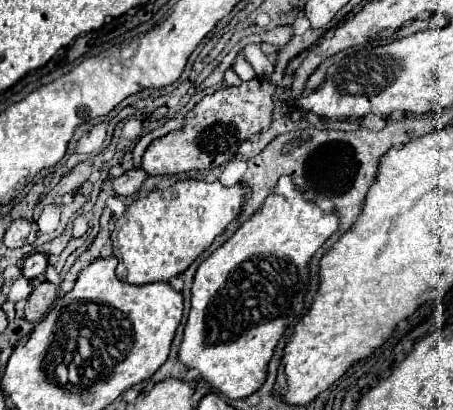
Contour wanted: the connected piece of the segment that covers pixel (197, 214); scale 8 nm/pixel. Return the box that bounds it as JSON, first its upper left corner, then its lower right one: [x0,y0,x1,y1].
[112,180,244,286]

